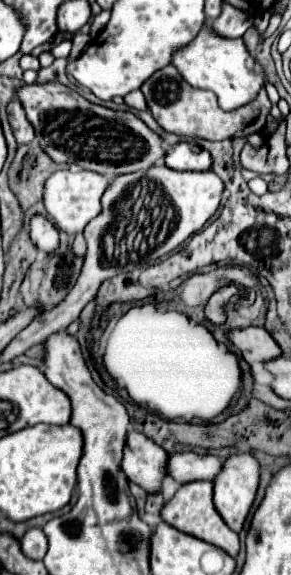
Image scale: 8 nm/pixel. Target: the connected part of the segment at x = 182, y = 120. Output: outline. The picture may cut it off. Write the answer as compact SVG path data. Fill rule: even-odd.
M172 64L154 72L140 90L146 96L152 116L164 130L178 136L192 136L192 138L198 136L204 140L226 140L226 138L238 138L238 136L264 132L266 118L272 106L264 87L260 90L258 98L250 102L248 106L242 106L240 110L234 110L234 112L224 112L218 106L214 92L190 86L180 74L172 72Z

